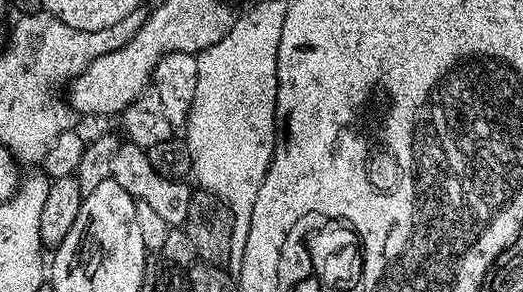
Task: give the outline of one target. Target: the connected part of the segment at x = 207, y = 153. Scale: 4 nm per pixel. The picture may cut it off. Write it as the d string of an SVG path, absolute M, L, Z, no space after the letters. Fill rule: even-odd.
M232 31L218 43L218 50L212 48L212 56L197 55L198 79L196 80L196 96L192 100L190 120L184 127L184 141L192 156L192 178L201 189L215 194L234 217L234 235L232 236L232 252L229 269L236 272L244 260L244 244L248 236L248 228L252 224L252 207L256 205L256 196L260 192L260 184L264 184L264 176L274 158L276 141L276 56L278 50L250 50L246 44L236 40Z

